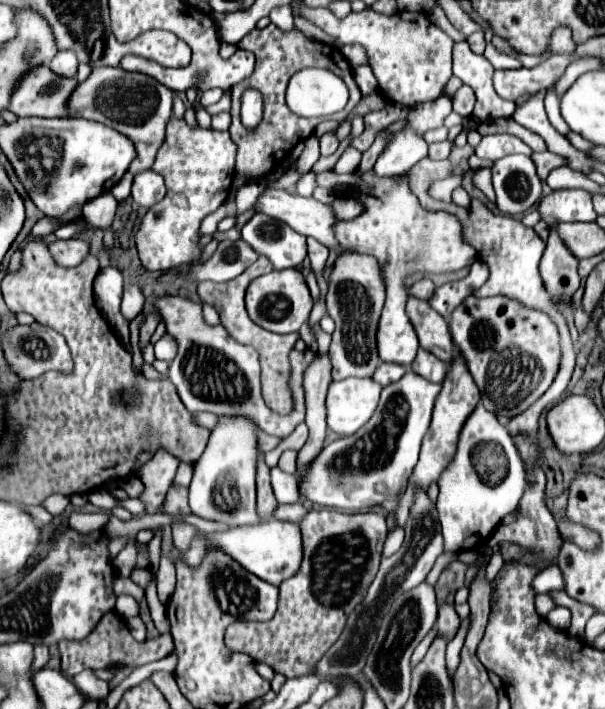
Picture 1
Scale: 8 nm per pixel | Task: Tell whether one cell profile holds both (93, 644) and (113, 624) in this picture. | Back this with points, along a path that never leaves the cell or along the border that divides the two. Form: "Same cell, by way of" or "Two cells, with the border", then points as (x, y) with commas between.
Same cell, by way of (103, 631)

